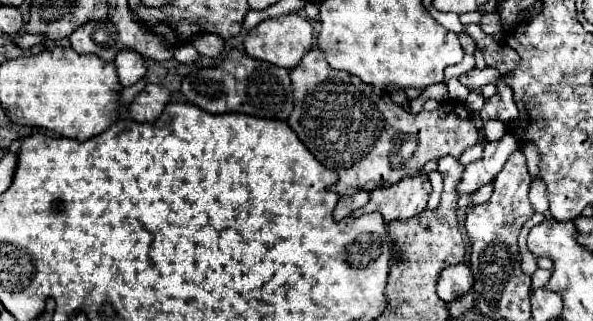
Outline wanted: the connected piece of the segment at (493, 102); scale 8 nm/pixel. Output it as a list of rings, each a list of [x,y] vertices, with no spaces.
[[[501,78],[496,83],[499,93],[487,99],[483,111],[481,111],[481,119],[499,119],[503,123],[513,123],[519,119],[519,111],[517,105],[513,101],[513,91],[507,83]]]

